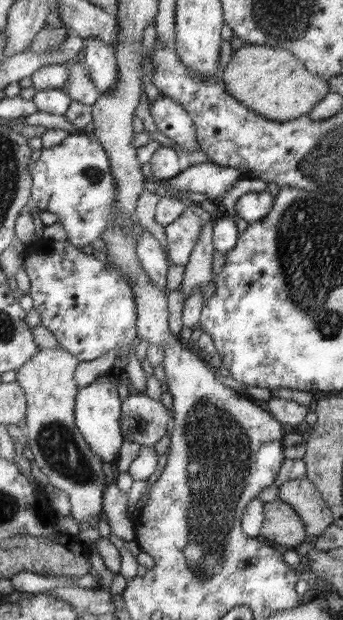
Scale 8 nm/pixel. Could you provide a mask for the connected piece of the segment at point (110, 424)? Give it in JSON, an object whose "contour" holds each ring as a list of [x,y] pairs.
{"contour":[[[105,374],[91,386],[79,388],[75,400],[74,417],[80,435],[102,462],[112,462],[125,442],[121,417],[123,402],[116,386],[108,382],[108,374]]]}

